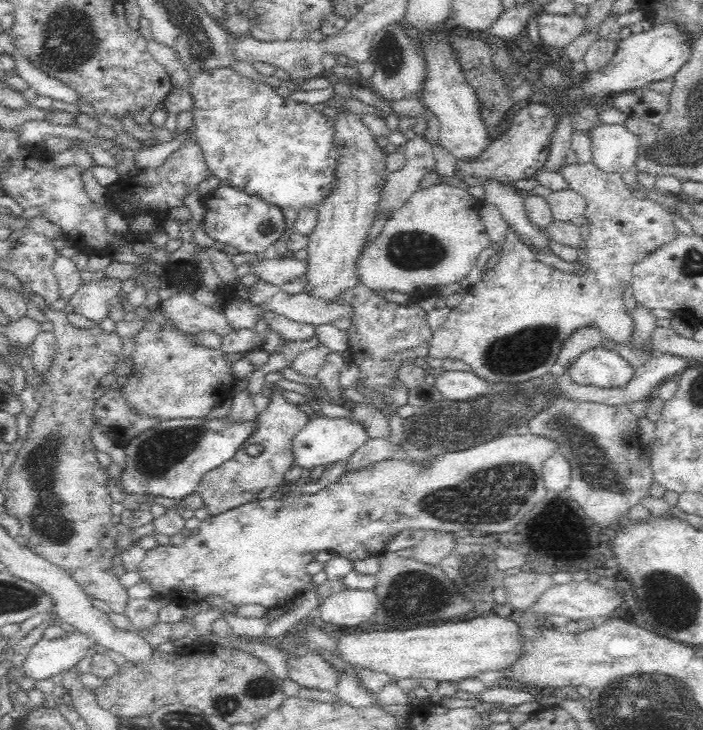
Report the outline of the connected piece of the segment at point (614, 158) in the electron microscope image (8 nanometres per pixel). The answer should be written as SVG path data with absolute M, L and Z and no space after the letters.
M599 122L588 134L593 161L605 171L624 173L636 164L641 146L639 134L625 122Z

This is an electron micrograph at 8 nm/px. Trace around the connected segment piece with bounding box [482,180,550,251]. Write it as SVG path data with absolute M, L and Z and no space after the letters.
M482 180L482 184L485 190L485 195L482 199L483 202L486 201L498 207L504 220L508 221L508 223L514 227L517 235L522 235L522 239L530 239L530 241L534 241L538 247L544 247L544 249L550 251L549 248L545 246L545 236L539 234L535 228L529 225L529 220L526 219L526 211L524 211L525 201L515 192L515 189L505 187L504 183L500 182L485 182Z

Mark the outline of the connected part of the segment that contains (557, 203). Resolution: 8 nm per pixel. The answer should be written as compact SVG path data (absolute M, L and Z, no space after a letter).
M568 187L550 192L545 200L556 221L574 221L587 212L586 198Z

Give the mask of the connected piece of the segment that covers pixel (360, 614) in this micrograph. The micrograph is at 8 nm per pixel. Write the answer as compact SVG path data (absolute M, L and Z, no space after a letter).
M345 588L326 599L320 599L315 614L325 623L332 623L339 628L352 628L372 622L378 602L373 590Z

